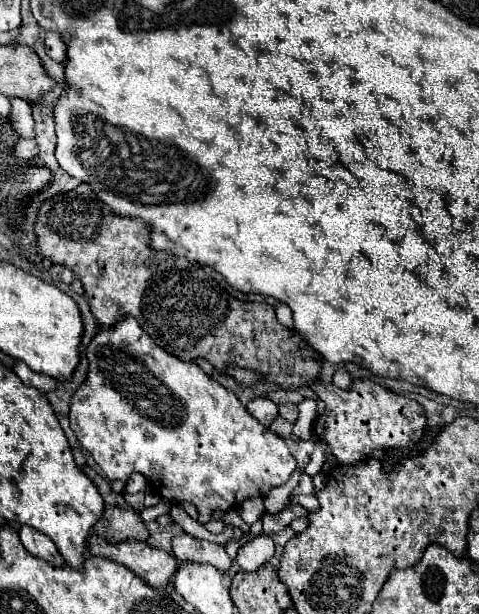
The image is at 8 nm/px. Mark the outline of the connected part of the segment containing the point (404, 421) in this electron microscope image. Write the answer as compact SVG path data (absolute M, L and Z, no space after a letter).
M353 379L351 389L339 389L329 381L309 385L325 403L323 415L313 421L313 433L325 441L341 465L355 465L367 459L375 449L411 447L421 441L425 429L425 409L413 401L391 393L369 379Z

